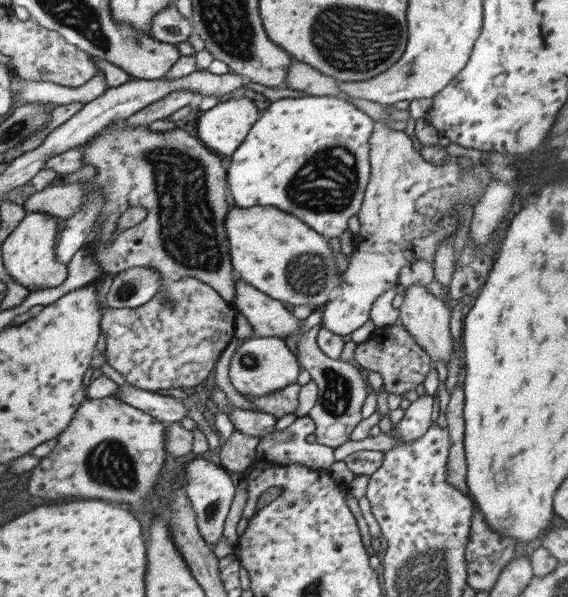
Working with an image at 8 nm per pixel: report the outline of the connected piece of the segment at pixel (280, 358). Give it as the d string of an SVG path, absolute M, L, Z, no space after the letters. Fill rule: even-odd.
M253 336L246 342L239 343L239 347L229 361L228 371L228 377L234 389L246 399L259 398L295 383L300 368L297 359L283 339L276 336Z

